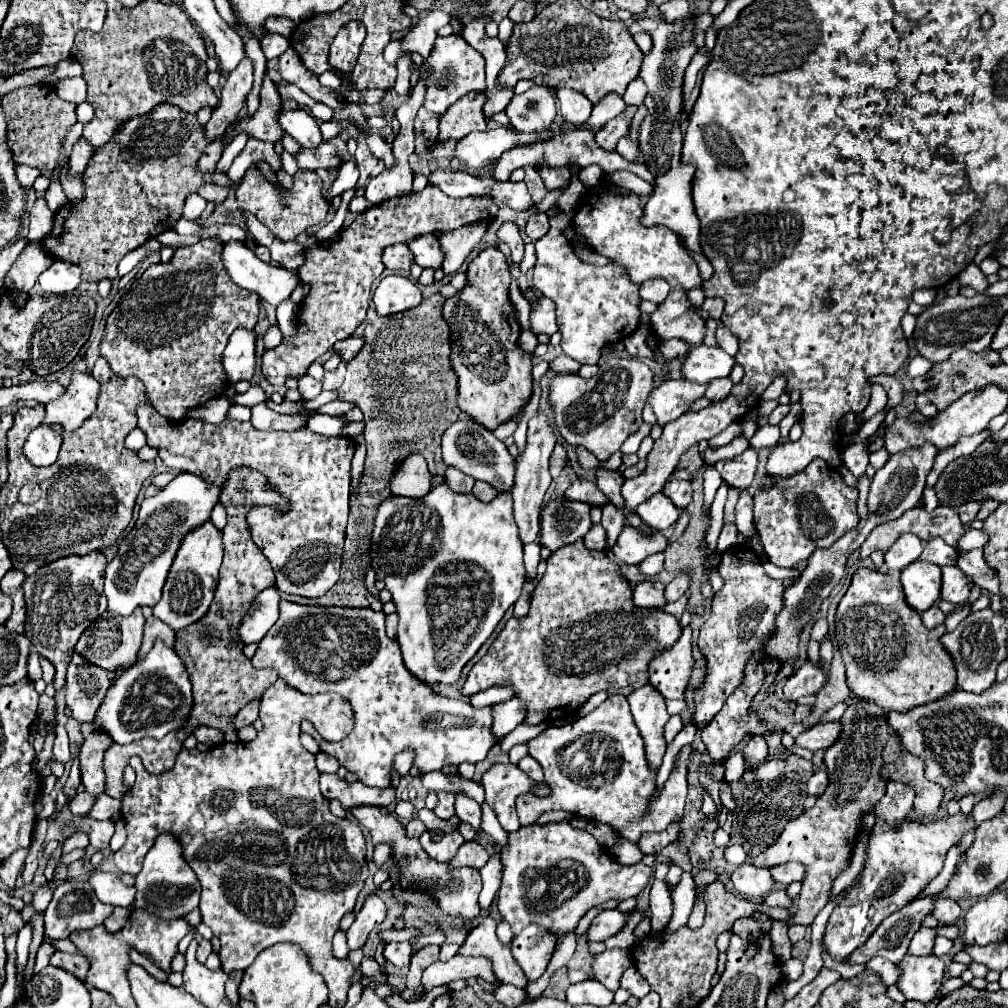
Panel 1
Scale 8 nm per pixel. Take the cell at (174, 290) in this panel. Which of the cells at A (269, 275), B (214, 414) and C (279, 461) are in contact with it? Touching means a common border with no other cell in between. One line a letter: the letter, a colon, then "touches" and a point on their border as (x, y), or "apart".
A: touches (232, 279)
B: touches (203, 404)
C: touches (163, 414)

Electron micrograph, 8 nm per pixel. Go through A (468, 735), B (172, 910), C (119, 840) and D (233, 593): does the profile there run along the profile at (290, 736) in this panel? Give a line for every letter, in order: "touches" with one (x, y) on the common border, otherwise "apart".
A: touches (311, 721)
B: touches (184, 858)
C: touches (126, 835)
D: touches (147, 770)

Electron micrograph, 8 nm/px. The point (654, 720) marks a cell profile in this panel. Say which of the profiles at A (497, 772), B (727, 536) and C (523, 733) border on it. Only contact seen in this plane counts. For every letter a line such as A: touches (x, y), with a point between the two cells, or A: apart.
A: apart
B: apart
C: apart

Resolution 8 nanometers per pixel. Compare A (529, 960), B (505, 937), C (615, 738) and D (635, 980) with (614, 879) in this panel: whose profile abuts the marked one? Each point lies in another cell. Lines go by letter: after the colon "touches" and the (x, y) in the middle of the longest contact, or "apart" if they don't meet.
A: touches (539, 925)
B: touches (508, 924)
C: touches (528, 824)
D: apart

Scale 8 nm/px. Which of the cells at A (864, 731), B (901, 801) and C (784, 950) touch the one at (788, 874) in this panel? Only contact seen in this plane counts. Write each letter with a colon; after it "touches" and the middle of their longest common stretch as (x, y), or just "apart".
A: touches (790, 861)
B: apart
C: apart

